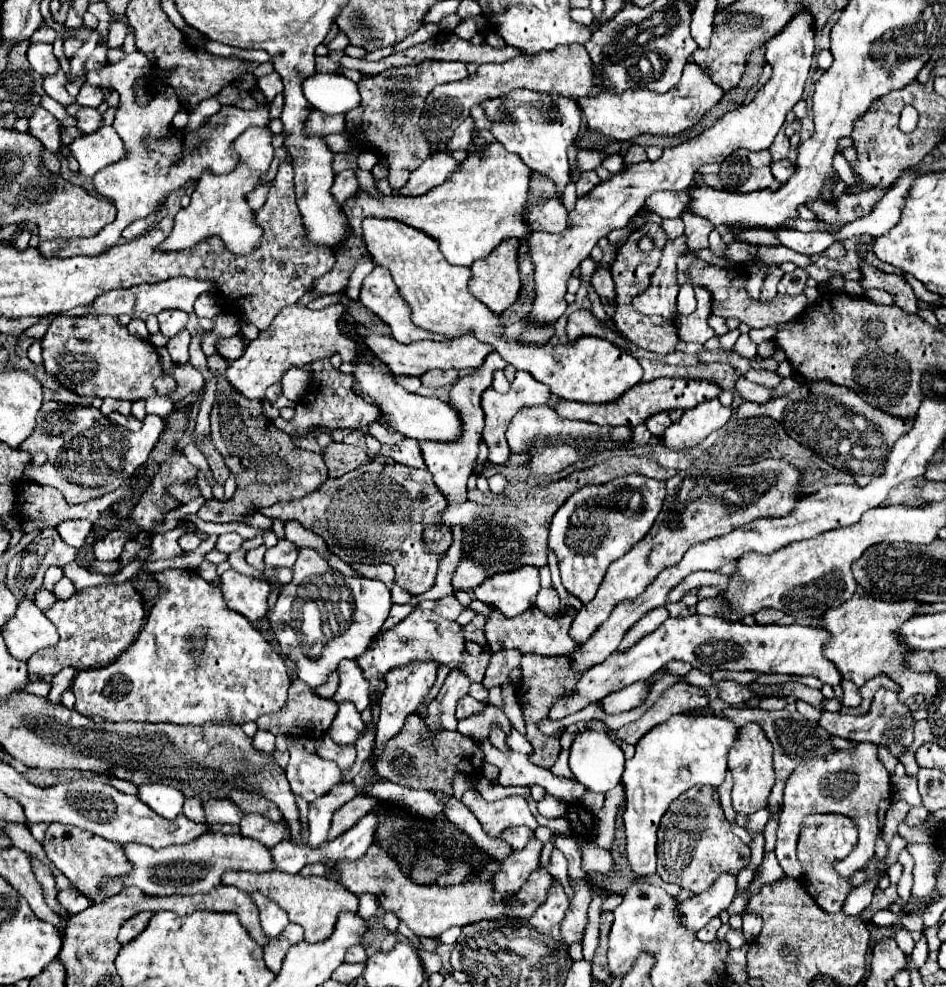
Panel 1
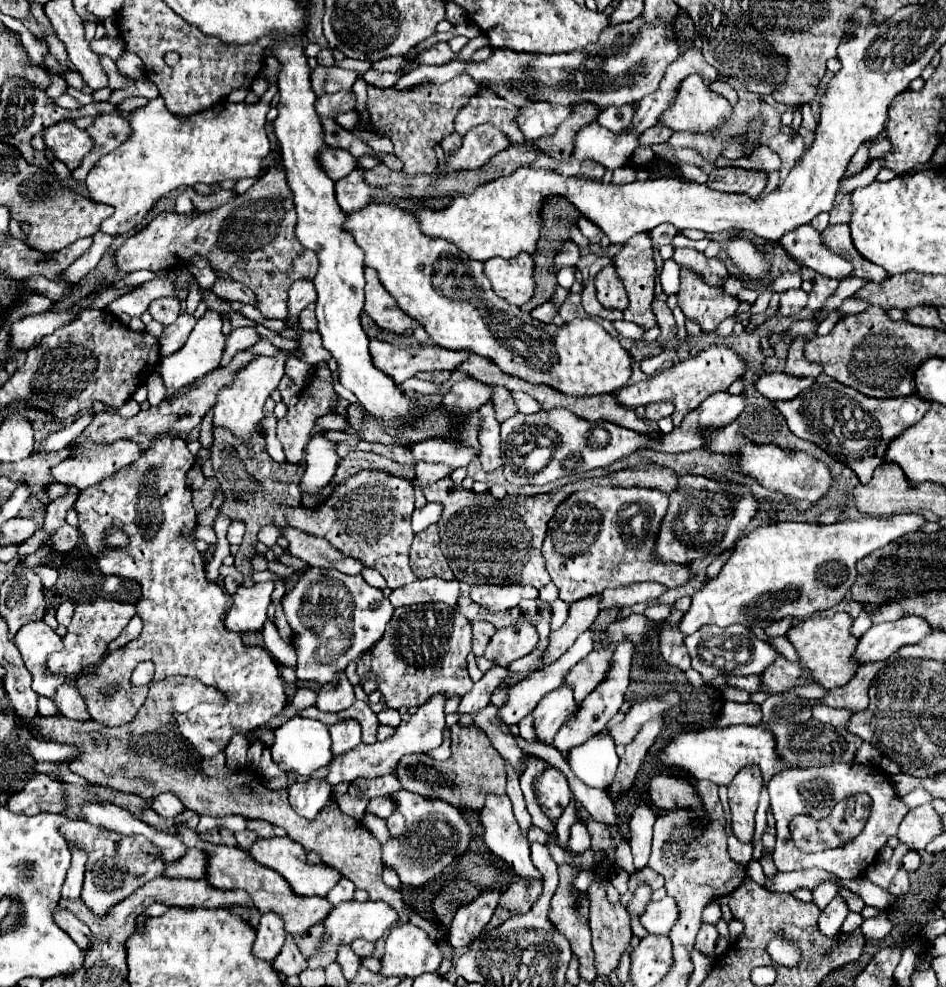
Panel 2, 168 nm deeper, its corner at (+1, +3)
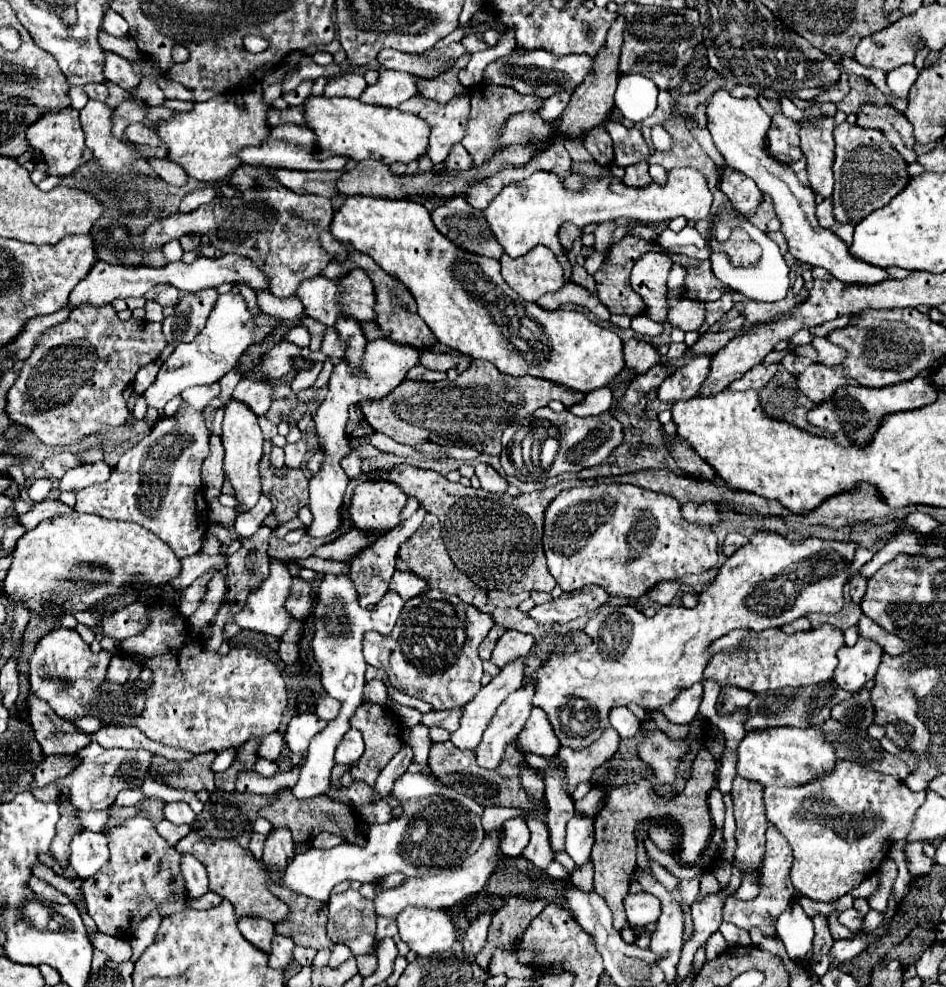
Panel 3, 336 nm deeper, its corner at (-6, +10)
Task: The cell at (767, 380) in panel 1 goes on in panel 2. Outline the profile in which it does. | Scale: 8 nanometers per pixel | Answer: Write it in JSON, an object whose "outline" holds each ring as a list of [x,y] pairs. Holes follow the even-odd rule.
{"outline":[[[808,337],[794,339],[794,347],[788,353],[788,361],[786,361],[786,373],[796,375],[796,377],[818,377],[822,373],[822,365],[808,361],[804,357],[804,345],[806,343],[808,343]]]}

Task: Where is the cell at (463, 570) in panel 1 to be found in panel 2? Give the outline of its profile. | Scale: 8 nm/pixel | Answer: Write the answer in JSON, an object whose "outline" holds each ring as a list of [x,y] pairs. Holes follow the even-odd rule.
{"outline":[[[436,577],[418,579],[410,585],[402,585],[394,589],[388,599],[394,607],[414,605],[414,603],[442,603],[442,605],[454,607],[458,593],[460,593],[458,585],[460,585],[458,579],[454,581],[444,581]]]}

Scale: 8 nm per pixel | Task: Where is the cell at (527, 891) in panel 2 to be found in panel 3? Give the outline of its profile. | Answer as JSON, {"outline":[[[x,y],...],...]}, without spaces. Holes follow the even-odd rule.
{"outline":[[[507,896],[505,906],[499,908],[493,914],[487,944],[475,956],[475,962],[483,970],[487,970],[487,964],[489,964],[489,960],[493,956],[493,948],[499,946],[499,944],[511,946],[527,930],[531,920],[545,908],[545,904],[547,904],[547,900],[531,900],[531,898],[523,898],[523,896]]]}

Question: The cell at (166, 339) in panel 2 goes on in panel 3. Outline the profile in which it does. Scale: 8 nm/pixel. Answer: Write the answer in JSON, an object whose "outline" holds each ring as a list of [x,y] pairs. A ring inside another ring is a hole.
{"outline":[[[199,290],[187,294],[175,306],[175,314],[163,320],[163,334],[171,346],[191,342],[207,322],[207,316],[217,300],[217,290]]]}

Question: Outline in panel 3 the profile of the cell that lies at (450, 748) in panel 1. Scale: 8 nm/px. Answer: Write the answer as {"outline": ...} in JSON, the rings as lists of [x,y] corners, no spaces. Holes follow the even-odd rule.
{"outline":[[[451,742],[431,744],[431,752],[429,752],[429,768],[431,768],[431,772],[437,778],[441,778],[443,784],[453,788],[455,792],[473,798],[481,806],[519,806],[519,808],[525,808],[527,812],[531,812],[531,802],[527,800],[527,794],[521,788],[519,778],[517,778],[521,764],[527,764],[527,760],[521,754],[517,754],[513,744],[509,744],[505,748],[501,766],[497,766],[497,770],[485,770],[485,768],[477,766],[473,750],[459,750]],[[437,746],[439,746],[439,756],[445,758],[445,760],[437,760]]]}

